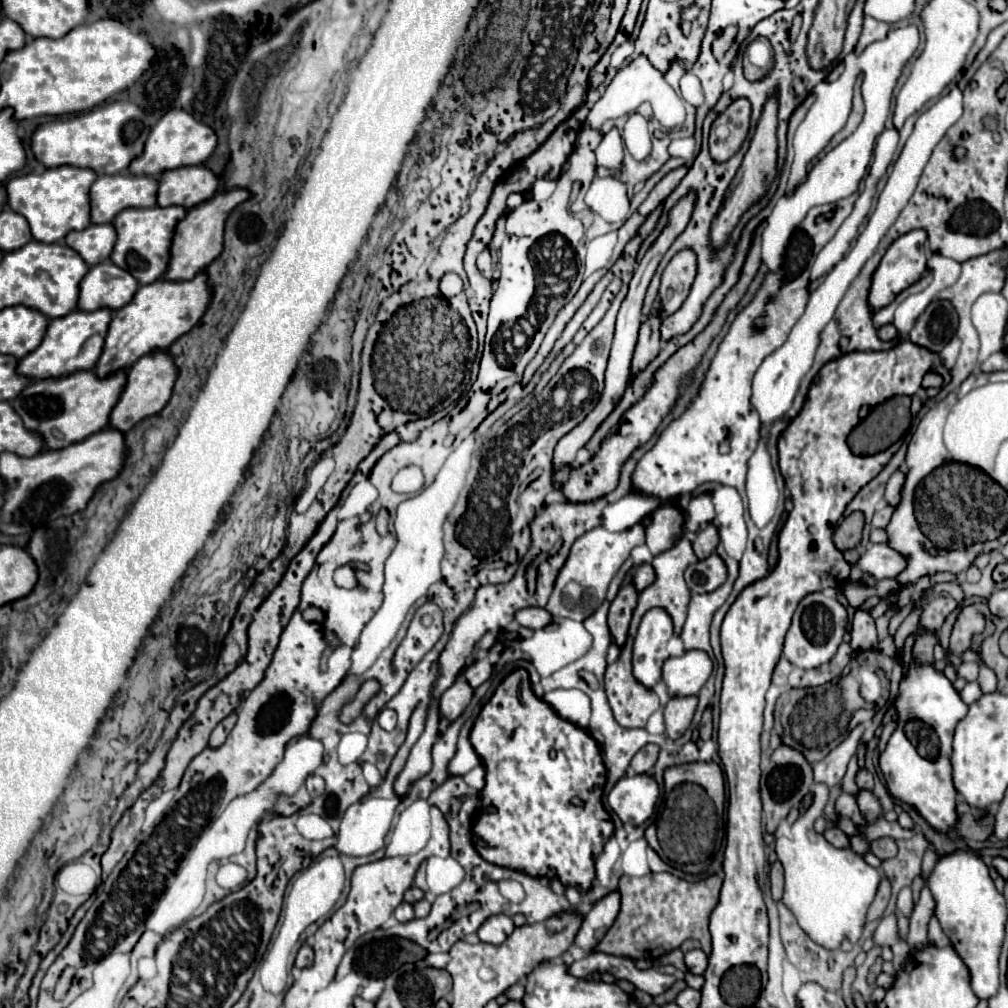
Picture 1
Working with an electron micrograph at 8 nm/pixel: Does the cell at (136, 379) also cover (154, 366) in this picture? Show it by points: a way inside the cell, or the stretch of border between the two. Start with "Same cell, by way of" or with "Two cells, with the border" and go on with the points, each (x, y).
Same cell, by way of (148, 376)

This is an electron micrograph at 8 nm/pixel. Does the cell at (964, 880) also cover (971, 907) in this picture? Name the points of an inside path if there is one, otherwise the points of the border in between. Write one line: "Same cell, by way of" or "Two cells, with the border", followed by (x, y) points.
Same cell, by way of (971, 894)

